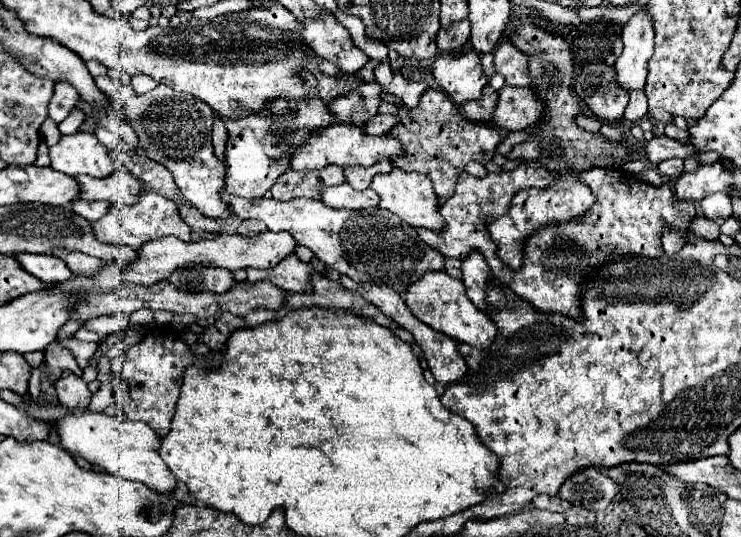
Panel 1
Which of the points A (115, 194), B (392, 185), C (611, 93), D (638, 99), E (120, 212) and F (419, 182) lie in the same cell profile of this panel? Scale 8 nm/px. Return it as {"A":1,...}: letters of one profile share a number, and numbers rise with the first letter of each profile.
{"A":1,"B":2,"C":3,"D":4,"E":5,"F":2}

